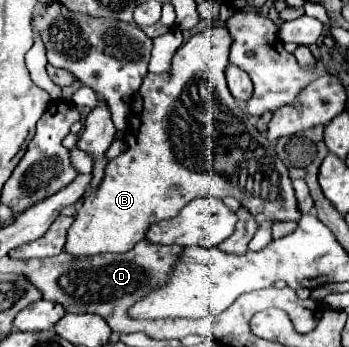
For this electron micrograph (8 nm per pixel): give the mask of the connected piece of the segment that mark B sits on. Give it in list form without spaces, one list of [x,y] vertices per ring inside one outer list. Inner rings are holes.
[[[214,24],[195,34],[177,50],[171,60],[169,72],[149,72],[143,78],[137,98],[133,98],[131,102],[129,130],[125,132],[127,150],[107,164],[105,178],[97,192],[91,192],[79,204],[79,214],[69,228],[63,252],[71,254],[73,258],[95,256],[103,252],[127,252],[145,238],[149,224],[173,218],[185,204],[199,196],[233,196],[253,214],[257,224],[289,220],[297,222],[301,218],[287,166],[281,162],[267,136],[247,120],[243,104],[233,98],[227,88],[225,66],[229,64],[231,42],[233,40],[229,31]],[[173,184],[181,184],[181,192],[169,194],[169,188]]]

